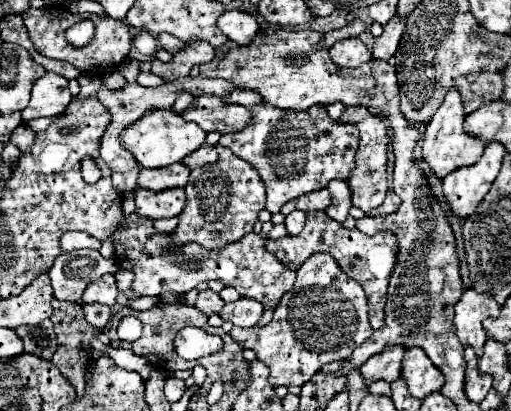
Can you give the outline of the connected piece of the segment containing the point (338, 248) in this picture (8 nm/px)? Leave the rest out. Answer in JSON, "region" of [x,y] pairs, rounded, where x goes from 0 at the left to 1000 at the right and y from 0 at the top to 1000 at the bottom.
{"region":[[[607,516],[591,569],[544,579],[544,584],[524,584],[521,603],[524,603],[524,613],[532,613],[548,637],[556,637],[568,652],[587,652],[614,613],[650,618],[654,633],[665,642],[665,652],[712,701],[716,725],[720,725],[720,745],[724,745],[724,759],[720,759],[724,793],[732,803],[748,798],[748,788],[751,788],[748,749],[755,740],[759,676],[763,676],[763,662],[775,642],[775,613],[779,613],[779,594],[775,594],[771,569],[740,564],[732,574],[720,574],[705,560],[677,560],[669,545],[650,535],[638,516]]]}

